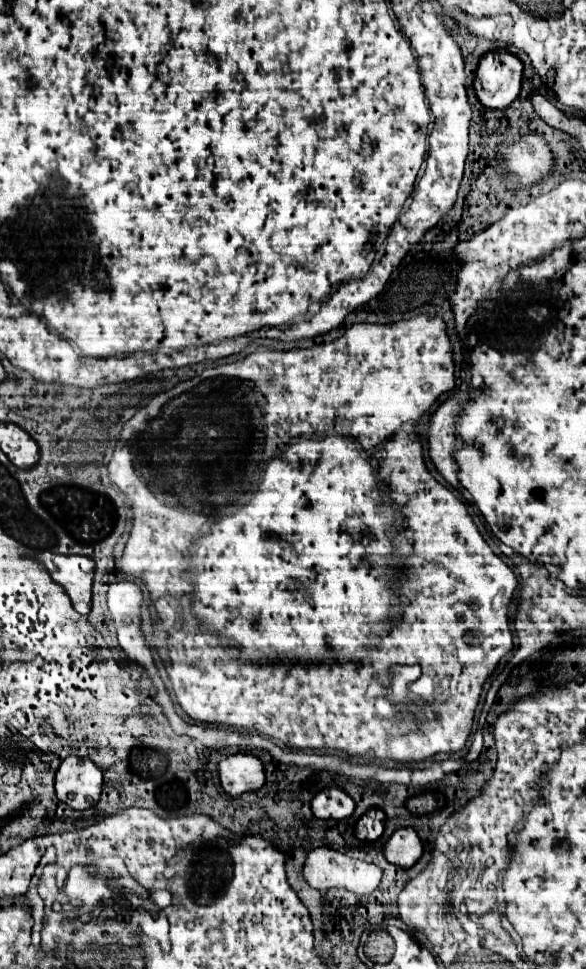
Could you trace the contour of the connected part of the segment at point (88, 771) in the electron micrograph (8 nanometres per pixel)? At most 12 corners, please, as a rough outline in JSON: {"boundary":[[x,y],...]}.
{"boundary":[[66,757],[56,795],[90,809],[102,791],[102,769],[88,757]]}

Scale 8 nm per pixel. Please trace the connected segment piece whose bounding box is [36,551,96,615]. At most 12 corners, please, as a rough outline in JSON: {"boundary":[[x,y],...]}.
{"boundary":[[38,553],[78,613],[92,607],[96,563],[82,555]]}

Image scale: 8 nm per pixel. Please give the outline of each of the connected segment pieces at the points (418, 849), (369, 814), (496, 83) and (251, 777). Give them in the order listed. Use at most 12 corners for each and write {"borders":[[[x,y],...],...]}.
{"borders":[[[398,829],[384,843],[392,865],[410,869],[424,847],[416,831]],[[366,811],[356,823],[356,837],[366,843],[384,833],[386,815]],[[508,49],[482,55],[472,87],[484,107],[520,93],[522,61]],[[252,753],[220,761],[224,791],[238,797],[264,785],[264,763]]]}

